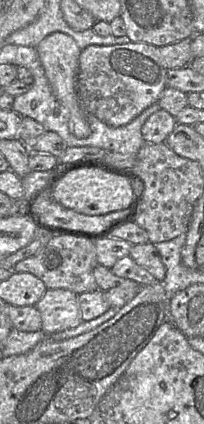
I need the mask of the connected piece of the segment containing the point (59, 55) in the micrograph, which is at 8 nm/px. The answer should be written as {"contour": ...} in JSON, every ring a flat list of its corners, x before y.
{"contour":[[54,32,46,36,36,46,36,50,53,95,59,104,66,109,66,116,69,119,70,131,77,138,88,137,91,134,90,125,87,120,85,110,82,108,78,99,76,90,78,63,81,49,69,35,63,32]]}

